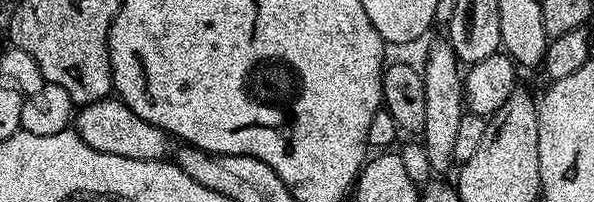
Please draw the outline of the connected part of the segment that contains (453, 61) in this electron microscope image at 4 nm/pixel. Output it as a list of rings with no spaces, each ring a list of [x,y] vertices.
[[[441,39],[428,53],[422,64],[422,76],[426,87],[426,123],[422,130],[422,144],[429,156],[433,174],[444,175],[454,165],[454,142],[462,115],[466,112],[464,104],[464,83],[462,65],[457,61],[456,53],[447,40]]]

